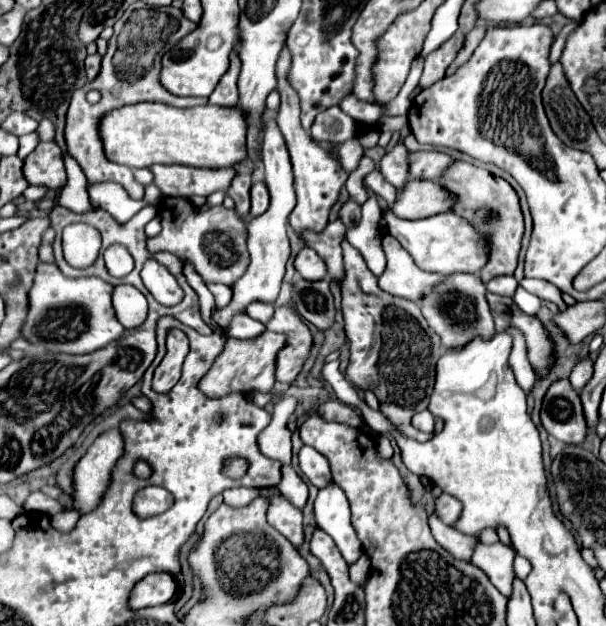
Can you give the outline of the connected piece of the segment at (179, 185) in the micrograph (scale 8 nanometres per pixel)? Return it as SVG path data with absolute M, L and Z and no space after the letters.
M153 165L155 185L169 197L209 197L213 191L227 191L235 169L195 169L187 165Z

